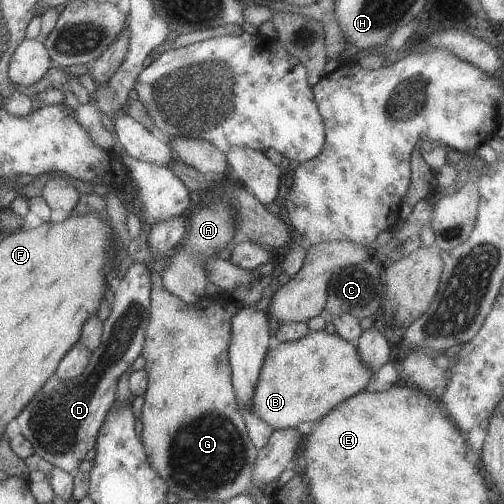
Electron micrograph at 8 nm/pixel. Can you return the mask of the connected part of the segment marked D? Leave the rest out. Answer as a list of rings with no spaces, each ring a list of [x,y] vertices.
[[[130,262],[129,268],[113,282],[111,312],[102,322],[100,342],[91,351],[85,370],[69,380],[51,375],[13,420],[12,429],[31,443],[34,453],[65,472],[76,473],[79,462],[93,449],[105,414],[116,398],[119,376],[141,354],[149,322],[152,271],[147,264]]]

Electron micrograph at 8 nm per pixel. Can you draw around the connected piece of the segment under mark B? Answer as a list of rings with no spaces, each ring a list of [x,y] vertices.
[[[309,331],[303,338],[279,343],[267,350],[251,398],[251,414],[273,430],[294,428],[299,422],[319,420],[333,406],[361,392],[374,372],[362,360],[354,344],[336,333]]]

